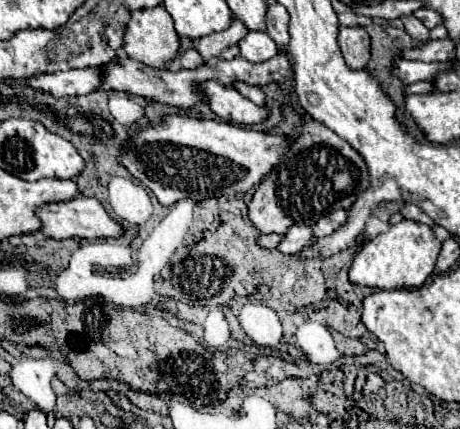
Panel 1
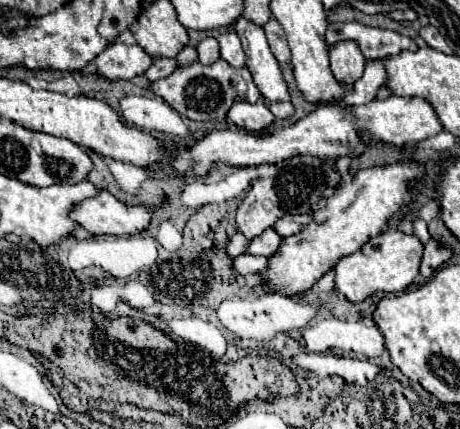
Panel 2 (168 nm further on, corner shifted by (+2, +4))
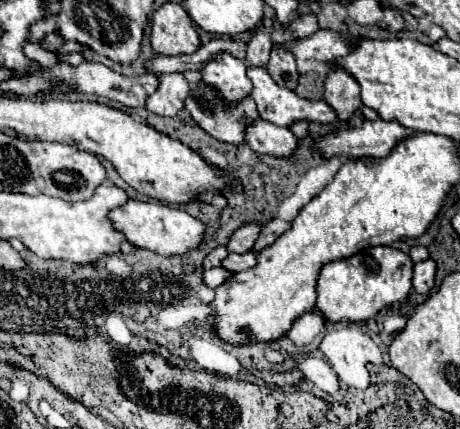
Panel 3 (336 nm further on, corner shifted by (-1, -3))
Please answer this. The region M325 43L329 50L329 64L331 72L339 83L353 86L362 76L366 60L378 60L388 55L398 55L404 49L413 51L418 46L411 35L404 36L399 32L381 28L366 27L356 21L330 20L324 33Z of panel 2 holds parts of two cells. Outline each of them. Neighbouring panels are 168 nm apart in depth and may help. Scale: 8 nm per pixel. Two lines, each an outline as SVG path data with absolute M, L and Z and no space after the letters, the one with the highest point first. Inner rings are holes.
M330 20L324 36L327 48L333 48L340 41L353 41L366 60L398 55L404 49L418 49L411 35L404 36L395 30L366 27L356 21Z
M340 41L329 50L329 64L339 83L353 86L364 72L366 59L353 41Z

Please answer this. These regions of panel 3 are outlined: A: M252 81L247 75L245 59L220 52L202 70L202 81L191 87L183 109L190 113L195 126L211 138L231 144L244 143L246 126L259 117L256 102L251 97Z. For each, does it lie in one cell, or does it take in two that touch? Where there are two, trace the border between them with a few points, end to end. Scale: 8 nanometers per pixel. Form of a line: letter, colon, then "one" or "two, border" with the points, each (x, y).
A: two, border (202, 81), (211, 85), (223, 97), (231, 101), (241, 99), (248, 94), (250, 95)

